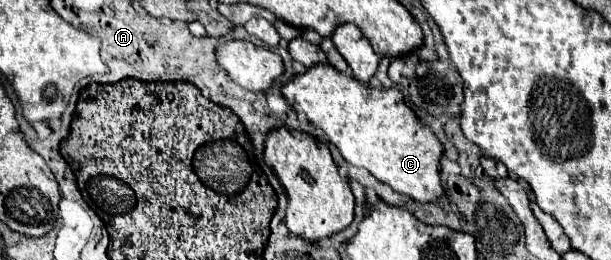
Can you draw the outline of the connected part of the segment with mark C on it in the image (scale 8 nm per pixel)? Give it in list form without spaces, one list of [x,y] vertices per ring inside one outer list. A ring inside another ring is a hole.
[[[317,65],[307,69],[307,73],[303,75],[295,75],[287,85],[283,85],[281,93],[297,113],[305,113],[315,127],[325,131],[327,139],[339,149],[339,153],[347,163],[367,169],[379,181],[387,183],[395,191],[409,195],[421,203],[435,201],[445,193],[445,187],[441,181],[441,169],[439,169],[439,161],[443,157],[443,145],[435,137],[435,133],[425,123],[421,123],[421,119],[405,103],[403,93],[399,89],[395,87],[375,89],[367,83],[361,83],[353,77],[339,73],[331,65]]]

